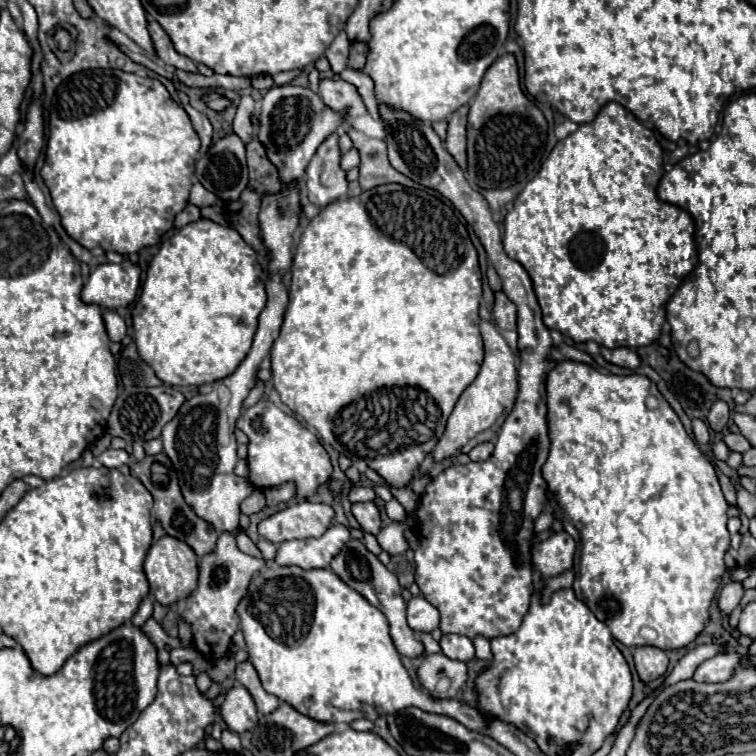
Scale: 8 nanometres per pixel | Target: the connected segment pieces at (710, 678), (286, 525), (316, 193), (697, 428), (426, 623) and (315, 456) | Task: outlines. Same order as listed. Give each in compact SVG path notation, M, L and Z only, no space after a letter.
M719 653L715 655L713 659L707 659L703 661L697 669L695 669L695 675L693 679L695 681L701 681L701 683L719 683L719 681L727 681L735 667L739 663L739 655L735 653Z
M297 503L259 523L259 535L279 545L291 539L309 539L325 533L325 527L335 523L333 507L325 503Z
M333 133L321 147L307 167L307 197L315 207L325 207L325 203L333 203L333 199L341 199L347 193L345 171L339 167L339 135Z
M693 419L693 435L697 439L697 445L705 449L709 443L709 427L701 419Z
M413 597L407 603L407 621L413 631L431 633L439 627L439 611L425 597Z
M259 401L257 405L245 409L241 419L237 419L237 427L249 437L247 479L255 489L265 491L265 489L281 487L285 483L293 483L297 491L295 495L299 499L307 499L315 495L325 481L329 481L333 467L317 435L309 429L303 429L295 417L287 415L271 401Z

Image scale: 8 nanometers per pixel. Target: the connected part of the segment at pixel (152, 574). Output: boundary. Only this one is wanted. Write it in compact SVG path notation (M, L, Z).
M163 535L147 551L147 557L145 557L145 575L149 579L153 597L161 605L171 605L171 603L175 603L175 601L191 595L191 591L197 587L197 573L199 573L199 569L197 569L197 555L181 539L173 539L171 535Z

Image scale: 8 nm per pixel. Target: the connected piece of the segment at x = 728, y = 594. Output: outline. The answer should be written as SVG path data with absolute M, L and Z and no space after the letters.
M727 583L721 593L719 593L719 599L717 599L717 605L721 609L723 615L731 615L731 611L739 605L741 597L743 597L745 589L741 583Z

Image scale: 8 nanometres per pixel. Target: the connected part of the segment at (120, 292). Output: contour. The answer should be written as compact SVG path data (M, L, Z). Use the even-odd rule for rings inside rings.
M133 263L99 265L81 291L83 303L95 303L103 309L117 311L119 307L129 307L137 297L141 269Z

